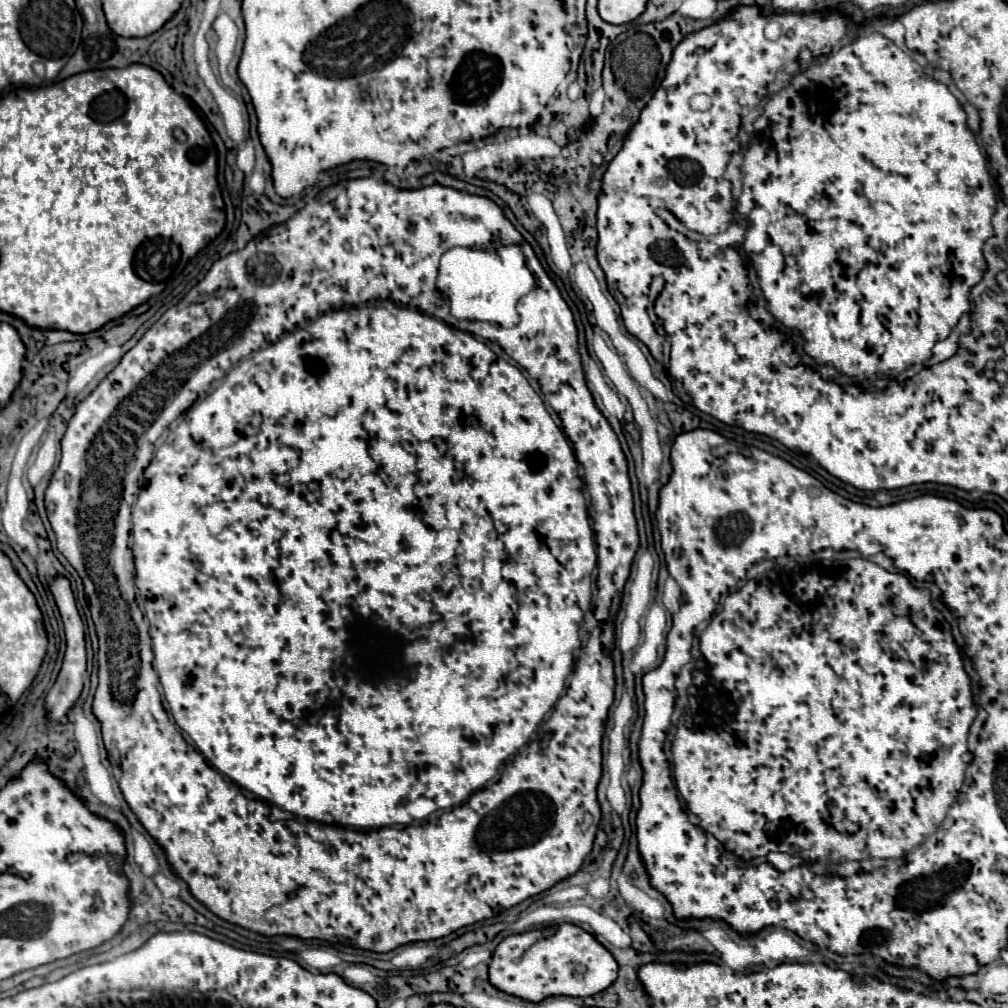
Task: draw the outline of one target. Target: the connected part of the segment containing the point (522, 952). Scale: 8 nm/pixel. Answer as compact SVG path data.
M562 923L552 929L534 929L506 937L490 961L490 983L508 995L538 1003L550 995L588 997L616 981L618 963L594 935L578 925Z

